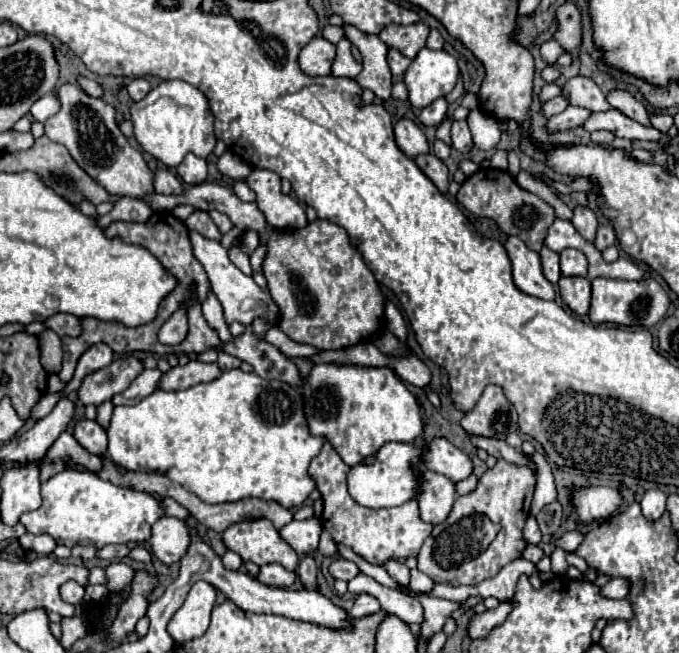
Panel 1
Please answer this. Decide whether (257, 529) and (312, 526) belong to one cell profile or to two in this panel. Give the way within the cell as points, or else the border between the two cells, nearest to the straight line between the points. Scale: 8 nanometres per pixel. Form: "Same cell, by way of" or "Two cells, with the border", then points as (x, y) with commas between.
Two cells, with the border (279, 531), (282, 540), (286, 541), (301, 556)

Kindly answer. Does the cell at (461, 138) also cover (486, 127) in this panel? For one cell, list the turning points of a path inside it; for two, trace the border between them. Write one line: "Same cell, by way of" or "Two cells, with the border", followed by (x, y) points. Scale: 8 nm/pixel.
Two cells, with the border (465, 120), (468, 123), (470, 132), (472, 133), (474, 147)

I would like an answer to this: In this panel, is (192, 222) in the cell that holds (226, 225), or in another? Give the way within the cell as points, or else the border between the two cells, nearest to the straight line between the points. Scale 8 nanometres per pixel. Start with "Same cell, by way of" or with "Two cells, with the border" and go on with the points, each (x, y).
Two cells, with the border (209, 212), (210, 216), (212, 217), (212, 220), (214, 220), (214, 222), (217, 224), (218, 230), (222, 235)

